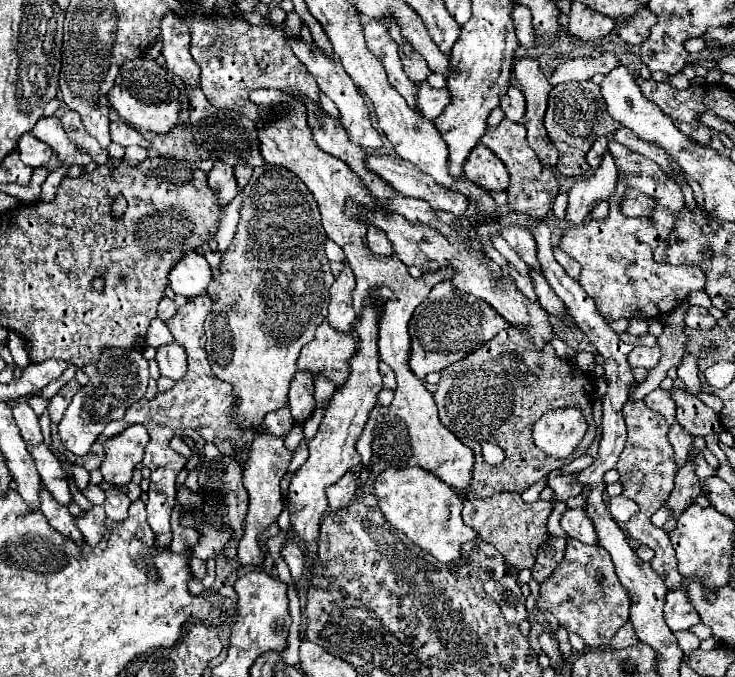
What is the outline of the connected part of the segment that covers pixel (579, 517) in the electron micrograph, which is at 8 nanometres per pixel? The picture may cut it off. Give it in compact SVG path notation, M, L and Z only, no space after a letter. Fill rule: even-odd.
M567 508L561 518L561 526L569 538L575 538L583 544L597 544L593 522L585 516L583 508Z

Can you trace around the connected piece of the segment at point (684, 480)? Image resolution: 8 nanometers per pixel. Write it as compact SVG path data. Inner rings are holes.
M695 438L693 440L693 448L689 454L689 460L685 462L685 466L675 474L675 486L673 492L667 496L665 504L669 504L669 510L673 512L673 518L667 520L667 524L663 524L663 530L669 534L675 526L677 526L677 516L681 512L685 512L685 508L689 504L695 502L695 498L701 494L701 482L695 476L695 456L699 454L699 448L705 448L705 440L703 438Z

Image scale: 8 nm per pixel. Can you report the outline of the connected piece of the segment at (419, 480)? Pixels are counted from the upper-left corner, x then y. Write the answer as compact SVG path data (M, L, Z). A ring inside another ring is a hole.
M387 468L373 484L373 494L377 496L379 508L387 522L401 530L419 548L433 554L439 562L451 562L461 556L461 546L473 538L477 532L463 524L461 510L463 500L457 492L441 482L437 476L423 468Z

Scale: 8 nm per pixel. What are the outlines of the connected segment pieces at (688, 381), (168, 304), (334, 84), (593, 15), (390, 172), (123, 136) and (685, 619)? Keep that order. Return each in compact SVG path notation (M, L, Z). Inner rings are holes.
M691 354L685 356L685 360L677 368L677 376L679 376L679 380L683 380L687 392L691 392L695 396L701 392L699 376L697 376L697 358L695 356L691 356Z
M163 298L163 300L159 302L157 316L159 316L161 320L169 320L169 318L171 318L175 312L177 312L177 306L175 306L175 302L173 302L171 298Z
M293 40L293 42L291 42L291 48L293 48L295 56L297 56L297 58L307 66L307 70L315 76L321 92L325 92L325 94L337 104L337 108L339 108L339 112L341 112L341 124L345 126L345 130L347 130L347 134L349 134L349 140L353 140L357 146L365 148L367 152L377 152L377 150L383 146L383 142L381 142L381 138L379 138L379 132L371 126L369 108L367 108L363 96L357 94L357 88L353 86L353 82L349 80L349 76L347 76L345 70L341 68L341 62L329 60L327 56L323 56L313 42L311 42L311 44L305 44L303 40Z
M571 4L567 32L573 38L579 38L583 42L603 40L605 36L609 36L613 32L613 28L615 28L615 24L607 16L601 16L599 12L585 8L585 4Z
M369 154L367 156L367 166L369 170L373 170L375 174L379 174L387 184L391 184L397 192L405 194L405 196L411 196L411 198L418 198L429 202L429 206L435 210L435 212L451 212L455 216L463 216L465 210L467 210L467 198L457 192L457 190L451 190L445 188L429 175L423 174L417 166L409 164L407 160L401 160L397 156L377 156L377 154Z
M113 122L111 124L111 140L121 144L123 148L127 146L141 146L141 148L149 148L149 140L145 140L135 128L131 128L125 122Z
M683 590L669 592L665 602L665 622L673 632L689 630L693 624L699 622L699 614L689 604L687 594Z

